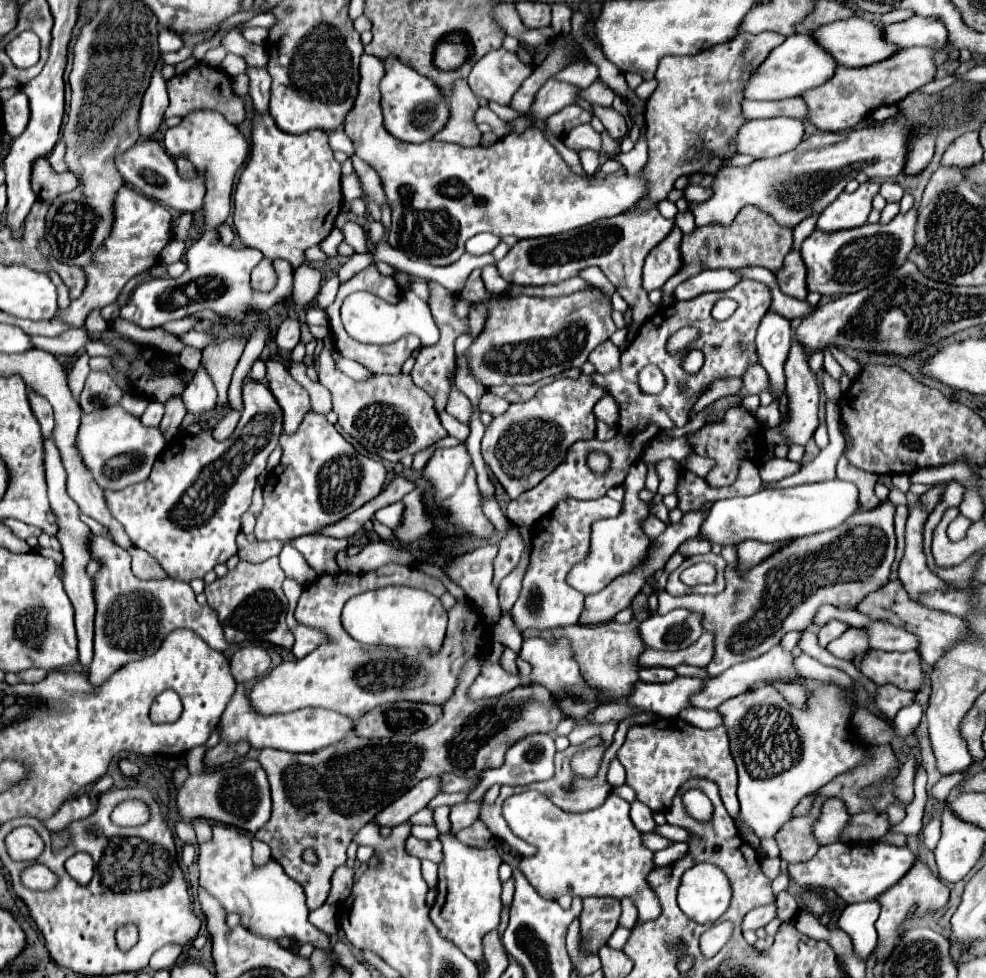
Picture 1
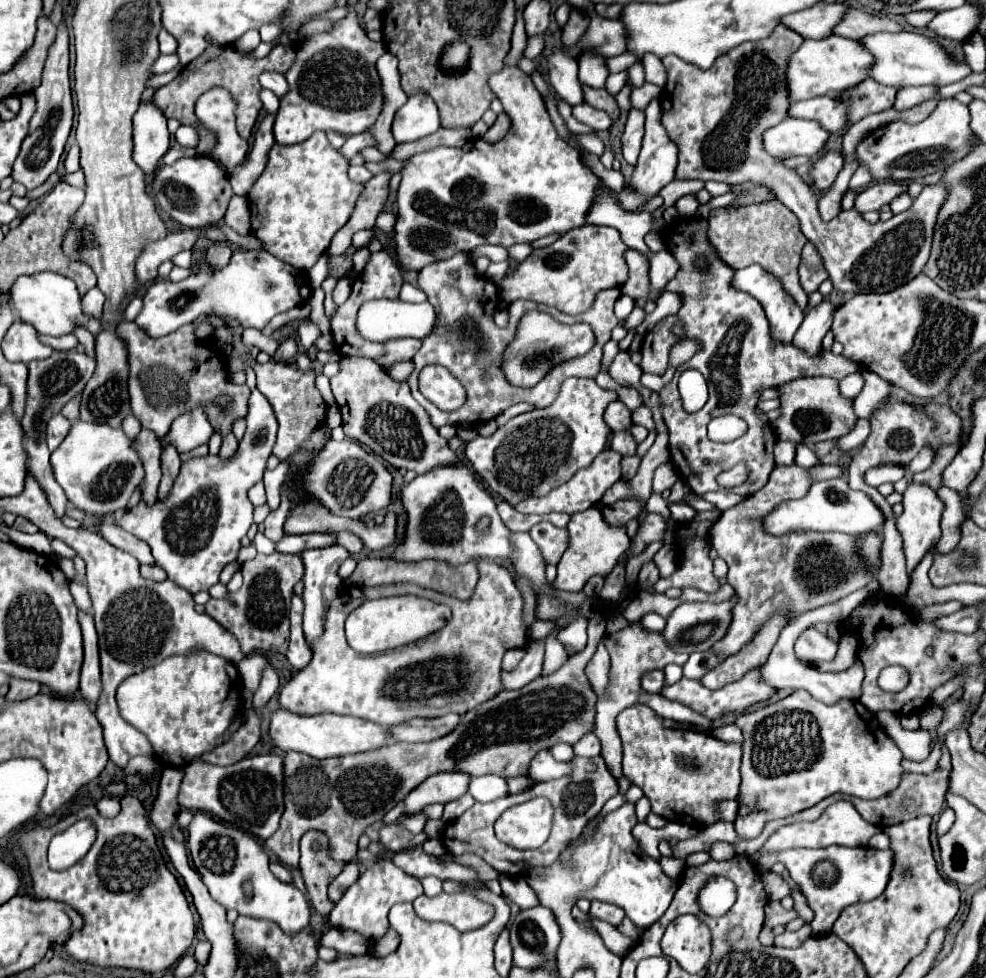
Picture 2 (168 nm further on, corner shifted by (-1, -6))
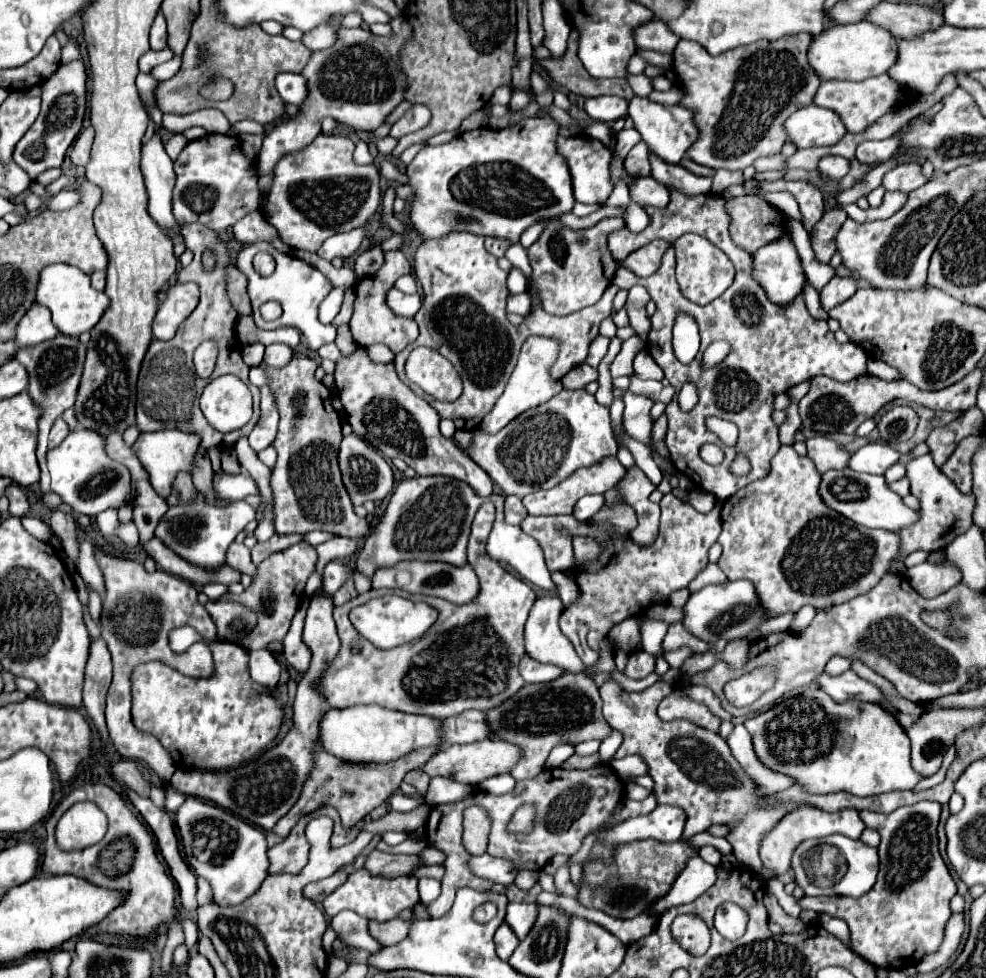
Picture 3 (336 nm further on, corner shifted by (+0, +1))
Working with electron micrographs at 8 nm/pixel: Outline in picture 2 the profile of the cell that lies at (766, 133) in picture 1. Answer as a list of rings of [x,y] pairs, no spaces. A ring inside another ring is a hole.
[[[786,117],[776,127],[764,133],[764,149],[774,157],[798,157],[816,155],[828,143],[830,133],[812,119]]]

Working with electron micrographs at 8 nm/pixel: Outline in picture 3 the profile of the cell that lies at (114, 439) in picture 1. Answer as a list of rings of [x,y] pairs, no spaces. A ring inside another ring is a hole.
[[[71,430],[69,436],[47,452],[51,490],[69,504],[75,514],[97,516],[107,508],[119,508],[129,502],[129,470],[105,452],[105,438],[95,430]]]

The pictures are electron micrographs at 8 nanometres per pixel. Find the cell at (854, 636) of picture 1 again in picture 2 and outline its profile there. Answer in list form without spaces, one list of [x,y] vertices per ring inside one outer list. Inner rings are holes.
[[[808,627],[800,633],[794,645],[794,653],[798,659],[810,661],[810,663],[822,663],[822,661],[832,661],[836,657],[838,643],[822,635],[818,629]]]

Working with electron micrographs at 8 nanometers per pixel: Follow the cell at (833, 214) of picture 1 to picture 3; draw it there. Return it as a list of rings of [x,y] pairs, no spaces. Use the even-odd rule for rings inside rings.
[[[911,162],[911,164],[903,164],[903,166],[895,166],[893,170],[889,170],[883,176],[883,188],[887,192],[911,192],[919,186],[923,186],[927,180],[921,174],[921,166]]]

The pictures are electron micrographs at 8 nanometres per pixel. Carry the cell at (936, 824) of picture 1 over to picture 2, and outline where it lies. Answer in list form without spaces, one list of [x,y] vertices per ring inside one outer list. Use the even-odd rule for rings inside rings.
[[[946,807],[938,819],[938,825],[936,825],[938,835],[944,835],[952,827],[952,823],[954,823],[954,811],[950,807]]]

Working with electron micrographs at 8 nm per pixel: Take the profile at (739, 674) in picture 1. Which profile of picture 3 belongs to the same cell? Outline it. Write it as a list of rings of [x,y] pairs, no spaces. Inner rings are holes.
[[[847,670],[845,674],[839,674],[839,676],[829,676],[827,672],[821,672],[821,674],[817,674],[815,682],[835,702],[843,702],[843,700],[849,700],[849,698],[875,702],[875,704],[883,702],[883,696],[881,696],[879,688],[873,686],[871,682],[865,682],[863,678],[859,678],[853,670]]]

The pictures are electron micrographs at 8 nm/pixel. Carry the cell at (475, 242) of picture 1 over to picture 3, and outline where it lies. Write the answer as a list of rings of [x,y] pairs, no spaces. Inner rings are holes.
[[[521,244],[509,246],[509,248],[505,250],[505,258],[507,258],[513,266],[521,268],[521,270],[525,272],[525,276],[529,278],[529,274],[531,274],[531,266],[529,266],[529,260],[527,260],[527,250],[525,250]]]

